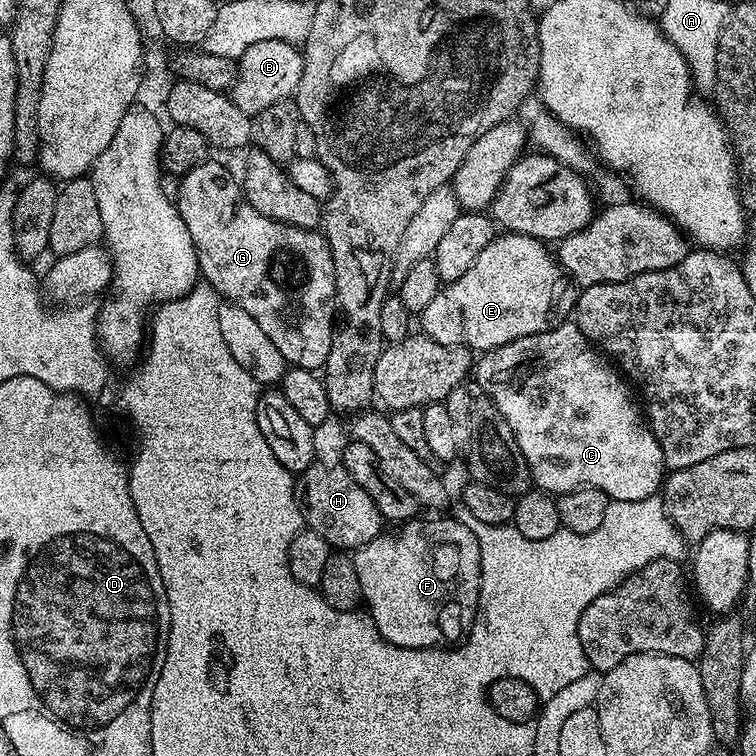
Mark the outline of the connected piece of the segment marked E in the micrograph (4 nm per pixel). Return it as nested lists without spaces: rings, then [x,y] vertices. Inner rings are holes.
[[[505,231],[498,234],[474,258],[474,266],[462,274],[452,284],[444,284],[438,294],[434,294],[434,302],[426,306],[418,314],[419,331],[442,346],[458,346],[467,348],[476,354],[494,350],[498,346],[506,346],[506,342],[514,342],[520,336],[542,334],[546,330],[556,328],[565,323],[573,315],[578,295],[577,285],[571,276],[560,267],[555,255],[548,253],[549,245],[532,236],[523,236],[517,232]]]

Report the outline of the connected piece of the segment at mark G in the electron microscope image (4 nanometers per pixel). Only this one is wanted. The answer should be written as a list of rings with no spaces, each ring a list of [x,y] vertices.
[[[209,162],[194,166],[186,175],[179,177],[180,189],[174,192],[174,203],[186,230],[190,230],[190,242],[194,242],[196,257],[200,263],[200,276],[227,303],[236,304],[282,350],[289,365],[311,370],[323,369],[330,354],[334,335],[334,305],[336,287],[334,286],[334,258],[330,254],[328,241],[319,231],[295,228],[277,220],[258,214],[254,206],[244,196],[239,179],[236,180],[220,164]]]

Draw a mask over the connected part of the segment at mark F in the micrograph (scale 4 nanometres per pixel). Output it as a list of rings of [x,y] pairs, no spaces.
[[[455,518],[420,520],[401,523],[397,532],[381,531],[366,546],[355,549],[352,561],[358,570],[363,607],[374,626],[394,646],[403,648],[446,648],[467,637],[476,616],[480,597],[480,551],[478,538]]]

